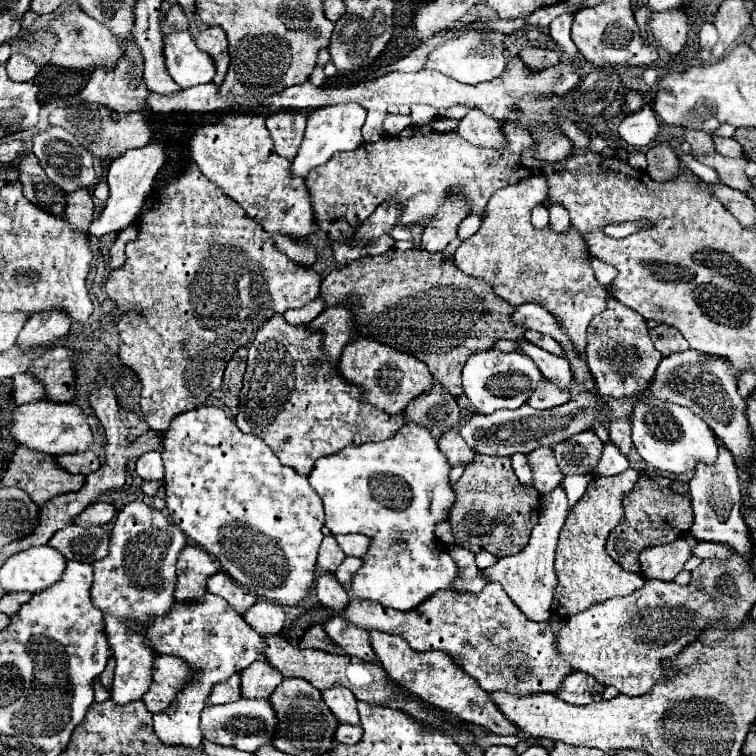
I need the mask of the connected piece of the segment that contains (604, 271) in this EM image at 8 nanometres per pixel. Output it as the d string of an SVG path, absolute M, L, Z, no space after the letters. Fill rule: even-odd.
M591 258L591 267L594 270L595 277L597 281L602 286L609 286L612 284L613 280L617 278L617 272L611 268L611 266L607 266L605 262L598 260L597 258Z

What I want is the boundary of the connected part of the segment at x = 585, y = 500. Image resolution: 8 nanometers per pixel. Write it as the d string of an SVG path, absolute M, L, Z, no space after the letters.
M629 468L617 476L607 478L593 478L583 494L583 498L575 504L571 514L567 516L557 544L557 558L555 558L555 572L559 578L555 598L553 598L553 612L561 618L569 618L593 604L605 602L615 596L627 596L639 590L645 580L641 574L625 572L607 552L605 540L609 532L623 520L623 494L627 494L639 478L639 472Z

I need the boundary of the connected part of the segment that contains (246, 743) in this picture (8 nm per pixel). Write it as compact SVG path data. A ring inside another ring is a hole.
M239 698L235 702L227 702L227 704L221 704L221 706L207 704L203 708L199 728L203 730L205 742L231 746L231 748L245 750L245 752L255 752L261 744L271 742L273 736L277 734L277 716L275 716L275 710L271 708L269 700Z

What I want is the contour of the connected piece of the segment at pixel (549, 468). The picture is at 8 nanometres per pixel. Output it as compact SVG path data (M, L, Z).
M539 448L539 450L533 450L529 456L529 466L533 470L533 476L535 476L535 488L539 494L547 494L551 490L555 490L557 486L561 486L561 480L563 480L563 474L555 462L555 456L553 456L553 448Z

